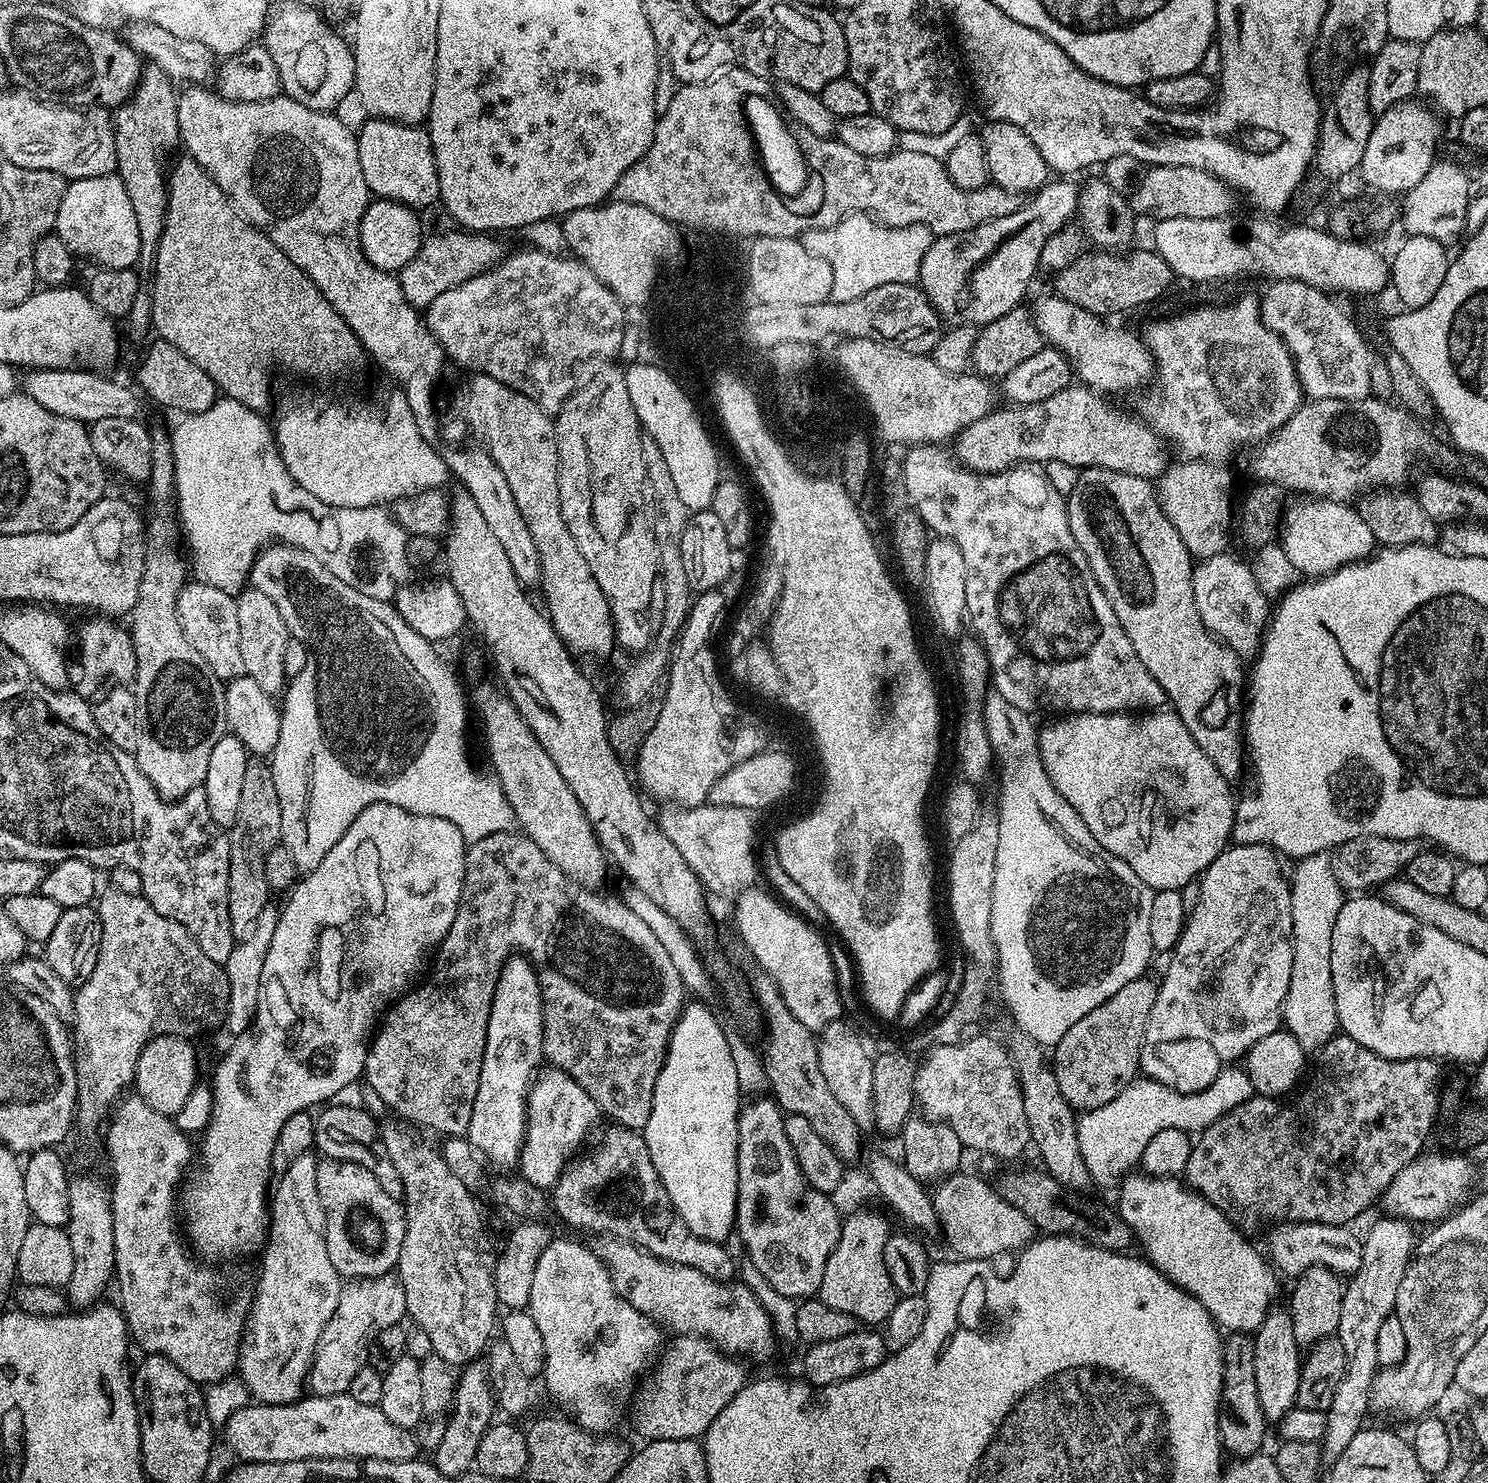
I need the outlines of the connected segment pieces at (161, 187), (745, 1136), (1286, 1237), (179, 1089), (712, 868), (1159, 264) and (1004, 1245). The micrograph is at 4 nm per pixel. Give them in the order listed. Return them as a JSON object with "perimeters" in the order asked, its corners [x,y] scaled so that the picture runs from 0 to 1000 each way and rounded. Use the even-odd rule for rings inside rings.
{"perimeters":[[[[106,43],[96,47],[94,55],[87,67],[83,68],[77,76],[78,88],[78,116],[87,131],[90,147],[93,147],[94,171],[104,173],[113,144],[113,119],[110,107],[122,96],[120,85],[120,59]]],[[[515,740],[506,741],[506,744],[501,744],[497,748],[496,754],[496,808],[495,808],[495,827],[494,833],[497,833],[497,836],[500,838],[500,842],[503,844],[503,850],[508,854],[508,858],[522,871],[524,874],[535,874],[534,875],[546,875],[550,872],[552,867],[552,858],[555,856],[555,851],[560,843],[560,840],[565,834],[565,827],[566,825],[566,817],[562,815],[560,807],[556,804],[550,804],[543,799],[543,795],[539,792],[538,788],[538,782],[535,780],[535,775],[532,773],[532,769],[530,768],[528,763],[528,753],[521,741]]],[[[872,824],[872,825],[858,825],[858,828],[852,833],[851,846],[854,852],[866,862],[874,860],[878,855],[889,854],[901,862],[911,860],[915,851],[917,840],[915,834],[911,833],[908,827],[903,825],[884,825],[883,824]]],[[[105,699],[95,708],[91,719],[90,736],[97,741],[101,748],[106,748],[106,751],[118,754],[122,746],[125,746],[125,742],[133,733],[132,725],[134,723],[132,707],[129,704],[131,703],[123,699]]],[[[474,541],[470,545],[449,546],[442,550],[444,559],[456,570],[464,587],[476,602],[494,606],[509,593],[509,577],[505,575],[505,553],[502,547],[486,541]]],[[[731,169],[724,173],[716,182],[709,184],[710,194],[709,199],[714,202],[718,202],[719,204],[729,208],[731,210],[735,210],[736,213],[745,214],[747,210],[758,210],[760,208],[766,208],[768,205],[774,205],[779,200],[782,200],[785,197],[785,194],[789,191],[789,187],[786,179],[776,169],[772,170],[756,169],[751,171],[749,169]]],[[[643,789],[626,802],[626,813],[629,817],[631,827],[634,828],[634,833],[642,846],[646,850],[669,850],[669,847],[677,844],[685,845],[694,838],[695,829],[694,823],[687,819],[687,816],[676,811],[669,800],[667,801],[659,793],[653,793],[649,789]]]]}

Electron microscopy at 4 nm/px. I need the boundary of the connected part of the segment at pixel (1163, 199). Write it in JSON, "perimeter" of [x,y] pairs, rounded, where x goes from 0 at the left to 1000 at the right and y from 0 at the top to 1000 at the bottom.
{"perimeter":[[[778,111],[772,114],[769,119],[765,119],[766,125],[763,124],[760,127],[761,131],[759,129],[760,140],[764,146],[774,146],[775,149],[784,147],[821,147],[831,142],[831,130],[814,116],[794,111]]]}

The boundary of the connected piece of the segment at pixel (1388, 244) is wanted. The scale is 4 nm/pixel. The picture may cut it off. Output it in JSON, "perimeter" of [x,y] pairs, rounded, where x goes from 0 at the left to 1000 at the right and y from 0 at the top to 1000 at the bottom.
{"perimeter":[[[970,107],[965,109],[956,122],[944,130],[944,135],[946,136],[942,138],[939,148],[926,161],[919,163],[919,170],[925,170],[925,173],[935,173],[942,169],[944,160],[949,159],[964,160],[970,167],[975,167],[982,161],[981,156],[985,152],[988,121],[987,117],[985,117],[980,111]]]}

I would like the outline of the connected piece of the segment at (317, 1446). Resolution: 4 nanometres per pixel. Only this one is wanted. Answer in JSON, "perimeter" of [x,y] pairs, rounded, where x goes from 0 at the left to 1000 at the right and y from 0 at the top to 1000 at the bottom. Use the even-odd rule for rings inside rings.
{"perimeter":[[[235,940],[231,941],[205,941],[198,947],[175,947],[168,945],[160,953],[157,953],[149,962],[153,976],[161,986],[175,987],[176,986],[203,986],[216,983],[233,983],[233,984],[261,984],[273,986],[281,982],[279,965],[265,962],[255,947],[241,945]]]}

